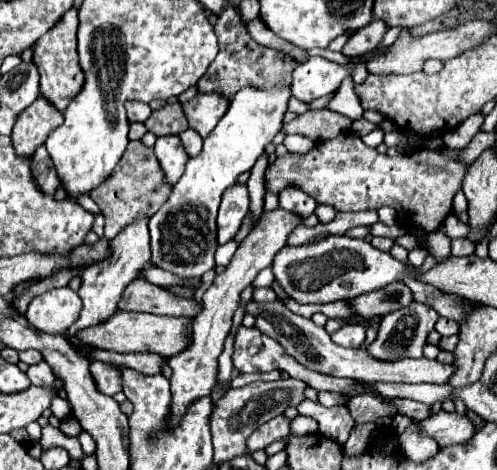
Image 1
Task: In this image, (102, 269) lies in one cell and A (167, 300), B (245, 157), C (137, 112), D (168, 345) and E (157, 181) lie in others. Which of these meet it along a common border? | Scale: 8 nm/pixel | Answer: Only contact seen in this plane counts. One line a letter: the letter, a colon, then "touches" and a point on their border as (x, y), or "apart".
A: touches (123, 291)
B: touches (150, 240)
C: apart
D: touches (90, 326)
E: touches (126, 224)

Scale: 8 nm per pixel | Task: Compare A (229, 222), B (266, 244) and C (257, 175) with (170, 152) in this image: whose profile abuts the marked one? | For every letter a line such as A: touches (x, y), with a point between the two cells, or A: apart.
A: apart
B: apart
C: apart

